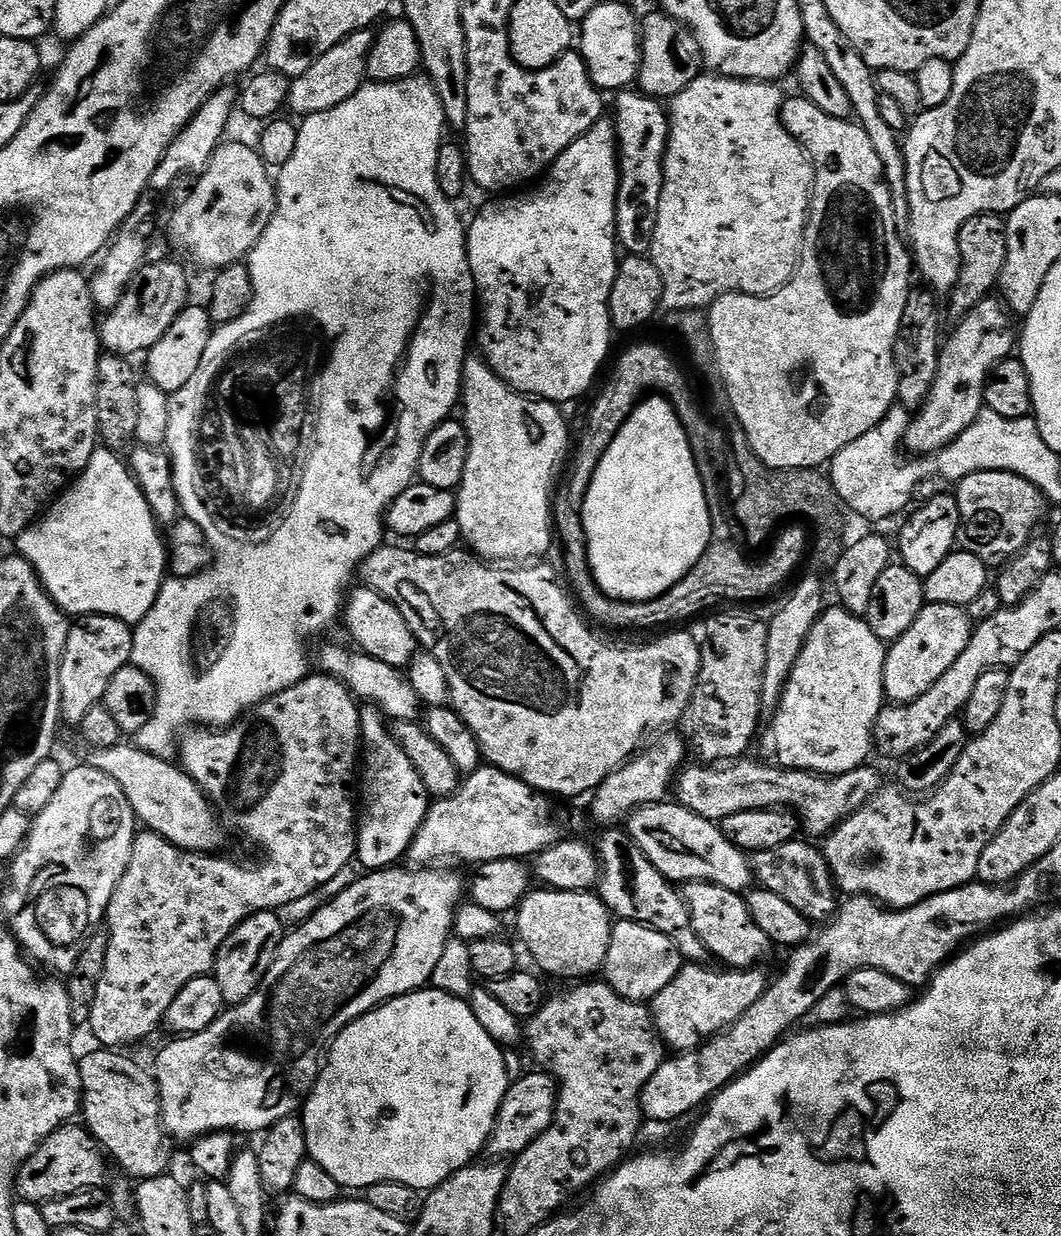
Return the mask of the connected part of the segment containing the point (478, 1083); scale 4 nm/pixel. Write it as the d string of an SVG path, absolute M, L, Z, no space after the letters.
M431 986L408 992L405 996L396 996L380 1007L373 1008L366 1015L352 1020L331 1041L320 1069L320 1076L302 1104L304 1144L308 1147L308 1156L318 1166L322 1166L322 1170L326 1170L326 1174L330 1174L330 1178L334 1178L334 1182L338 1182L344 1190L366 1190L374 1186L374 1182L402 1182L406 1186L416 1188L421 1194L437 1188L443 1180L450 1179L459 1168L466 1168L473 1163L479 1157L476 1156L479 1152L485 1151L500 1103L510 1083L504 1054L505 1049L497 1044L494 1038L490 1038L490 1034L486 1034L482 1022L478 1022L478 1018L472 1013L471 1003L467 999L451 996Z

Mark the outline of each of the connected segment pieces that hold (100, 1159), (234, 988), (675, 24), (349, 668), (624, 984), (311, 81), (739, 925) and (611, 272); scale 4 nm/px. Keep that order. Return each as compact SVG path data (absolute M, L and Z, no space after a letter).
M69 1122L47 1136L20 1165L20 1171L16 1173L15 1195L20 1200L41 1205L47 1200L81 1192L84 1188L101 1187L108 1172L104 1160L106 1162L105 1153L91 1132L79 1123Z
M275 911L256 912L247 916L226 938L226 942L220 948L216 956L214 975L218 987L222 989L222 998L225 1005L241 1004L250 998L258 990L266 970L271 966L272 959L276 957L276 951L280 941L286 935L286 927L279 920Z
M663 10L652 12L646 18L644 16L640 34L639 91L664 102L686 90L686 86L690 86L690 82L694 82L701 74L702 57L692 29Z
M328 644L317 656L314 656L315 667L317 664L320 667L317 669L323 675L333 676L335 680L344 684L357 701L375 706L389 721L416 720L420 708L422 712L422 702L412 689L412 683L408 681L407 675L404 675L401 669L390 666L386 662L378 662L378 658L365 656L359 650L351 651L347 652L336 644Z
M616 920L612 925L612 937L609 940L609 952L602 967L603 979L616 993L627 1000L650 1002L680 972L682 957L680 951L658 930L645 924Z
M371 31L355 32L346 37L338 46L326 50L306 74L295 77L288 85L287 111L292 111L296 118L322 114L326 110L334 110L346 98L350 98L366 83L368 74L368 51L372 49L374 36Z
M694 880L685 883L682 895L690 922L702 938L702 942L708 947L713 957L717 956L729 968L750 968L761 963L760 959L774 948L772 939L754 922L754 918L748 909L748 901L743 895L734 890L726 890L717 884L711 884L705 880Z
M601 118L593 128L591 128L586 134L582 134L582 138L578 138L574 142L570 142L570 146L566 146L566 150L562 150L562 154L555 160L552 167L548 169L546 175L533 187L531 190L521 191L519 194L508 194L503 198L496 198L493 204L488 204L476 217L473 218L472 224L467 225L466 235L468 237L468 261L470 262L470 270L472 271L472 277L476 283L476 298L478 301L478 327L474 332L474 340L480 343L480 349L478 349L479 355L485 362L496 371L500 377L506 381L509 386L516 389L518 392L523 392L525 396L531 396L533 398L539 398L541 400L550 400L553 402L561 402L560 400L576 400L592 383L596 380L596 375L600 372L600 367L604 364L604 359L608 356L608 347L612 344L612 336L614 337L614 329L612 326L612 319L610 318L610 310L608 309L608 303L610 302L610 290L614 286L614 278L616 277L616 270L618 267L618 237L616 234L616 199L618 198L618 190L620 189L620 149L616 142L616 125L611 119Z

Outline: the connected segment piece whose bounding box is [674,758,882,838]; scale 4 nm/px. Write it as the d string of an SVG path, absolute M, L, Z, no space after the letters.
M748 759L719 764L695 762L681 767L674 781L675 803L713 822L725 820L730 814L740 814L742 810L787 808L795 812L803 831L805 828L810 835L824 838L843 820L855 814L882 787L879 774L869 766L837 776L821 776L819 772L803 772L797 768L771 768L768 764Z

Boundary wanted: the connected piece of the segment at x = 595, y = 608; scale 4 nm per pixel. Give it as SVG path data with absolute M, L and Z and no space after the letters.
M568 490L564 496L557 495L554 500L554 532L558 544L564 547L564 572L569 576L566 584L569 589L576 588L575 599L578 604L580 599L579 607L586 613L587 619L593 625L601 624L604 628L656 628L659 624L668 624L671 620L680 620L698 611L711 600L756 600L759 596L768 596L799 566L804 556L804 532L800 528L785 527L775 537L776 545L774 540L772 553L765 558L764 564L751 564L730 541L716 538L708 545L706 554L702 554L695 566L666 594L656 600L615 600L590 578L582 506L577 499L575 502L573 496L573 492Z

